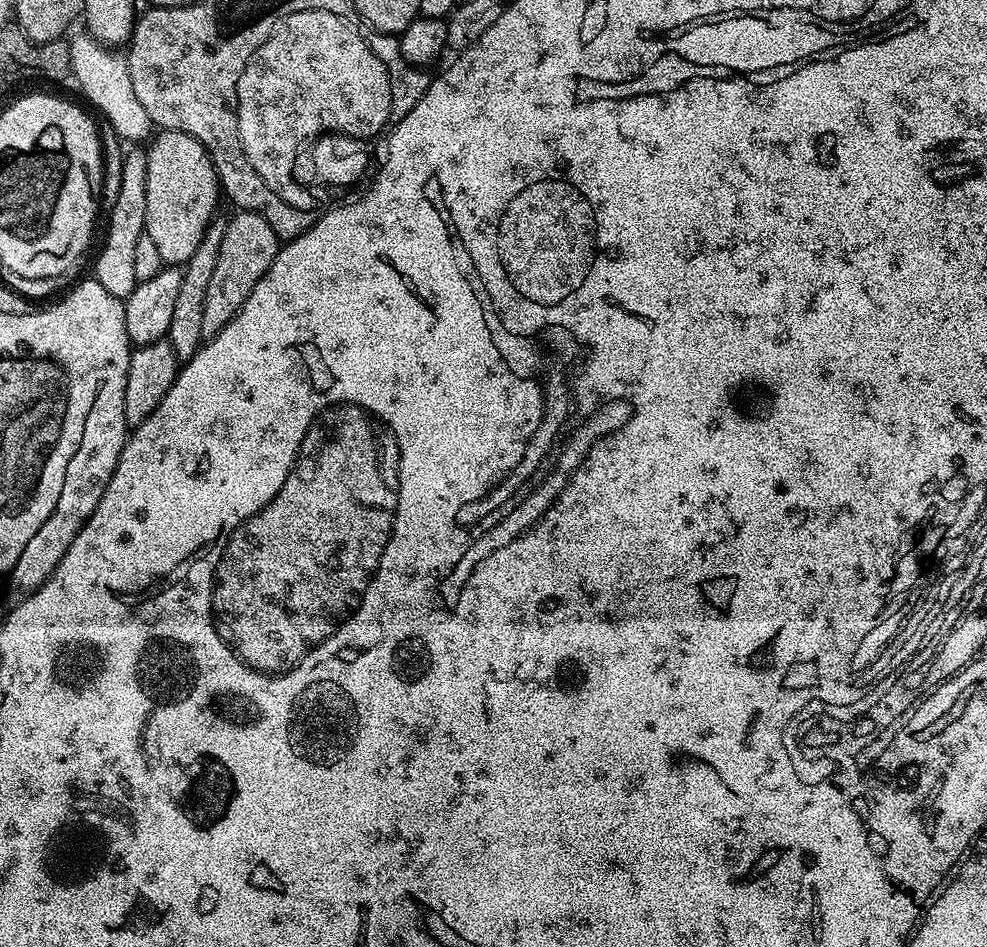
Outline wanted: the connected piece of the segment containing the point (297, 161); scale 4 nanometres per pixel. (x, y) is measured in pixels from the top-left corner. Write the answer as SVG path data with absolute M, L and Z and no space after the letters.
M324 128L303 142L301 149L292 156L288 177L291 184L296 184L296 188L300 188L300 192L305 192L308 200L312 200L308 210L319 213L349 198L359 197L367 189L374 179L372 151L381 136L380 131L356 135L356 131L345 131L344 128Z

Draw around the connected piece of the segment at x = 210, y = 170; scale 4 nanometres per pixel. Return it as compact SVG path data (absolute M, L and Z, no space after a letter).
M161 131L156 141L151 141L152 148L147 149L148 177L146 178L146 222L144 231L154 241L158 254L162 254L165 265L182 266L198 250L198 242L206 234L206 230L212 225L217 215L216 203L222 200L220 180L216 176L216 167L212 165L212 159L208 151L190 134L181 132Z

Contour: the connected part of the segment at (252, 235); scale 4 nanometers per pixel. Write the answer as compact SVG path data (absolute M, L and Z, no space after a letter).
M237 211L235 215L232 221L229 219L225 223L222 246L218 250L218 263L214 275L210 277L210 287L206 290L206 307L202 309L202 330L208 338L221 332L236 317L246 298L250 298L250 290L254 290L254 286L258 286L266 270L270 270L282 247L282 241L274 234L274 230L270 230L270 222L266 222L262 214Z

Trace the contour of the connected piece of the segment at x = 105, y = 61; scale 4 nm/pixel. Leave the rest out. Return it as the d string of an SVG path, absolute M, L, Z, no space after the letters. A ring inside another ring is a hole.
M82 34L76 41L68 44L70 62L72 63L71 79L80 83L84 96L104 115L103 119L114 126L116 135L121 141L149 139L148 131L154 125L150 114L142 110L138 98L134 98L134 86L130 86L128 62L119 51L105 46L89 34ZM148 136L148 137L147 137Z

